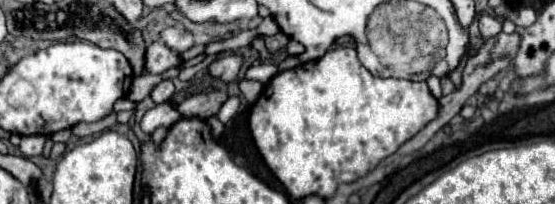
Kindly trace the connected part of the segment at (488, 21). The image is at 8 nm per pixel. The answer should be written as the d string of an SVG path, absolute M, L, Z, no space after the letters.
M482 16L480 18L480 34L484 40L488 40L490 36L498 36L502 32L502 22L494 16Z

